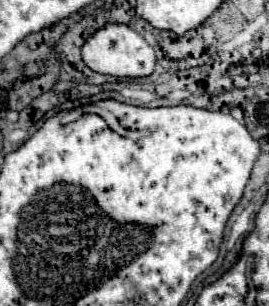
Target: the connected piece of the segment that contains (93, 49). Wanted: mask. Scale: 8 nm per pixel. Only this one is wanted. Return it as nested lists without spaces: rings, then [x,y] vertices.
[[[106,25],[100,31],[96,31],[84,43],[82,59],[92,71],[102,75],[114,75],[114,77],[146,77],[152,75],[156,65],[154,49],[144,41],[142,35],[138,35],[128,25]]]

